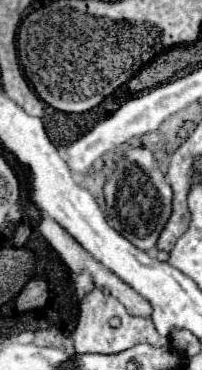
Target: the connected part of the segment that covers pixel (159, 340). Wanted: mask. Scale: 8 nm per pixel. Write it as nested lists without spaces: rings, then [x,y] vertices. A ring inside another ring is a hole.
[[[98,288],[82,298],[82,302],[80,302],[80,318],[78,318],[78,326],[76,326],[74,334],[72,334],[72,338],[74,338],[74,350],[78,354],[86,354],[86,352],[116,354],[116,352],[132,348],[134,344],[140,344],[140,342],[146,342],[146,344],[152,344],[152,346],[164,346],[164,344],[170,342],[166,336],[160,336],[156,332],[150,318],[128,314],[128,310],[114,296],[104,294]],[[112,318],[120,318],[118,328],[110,326]]]

